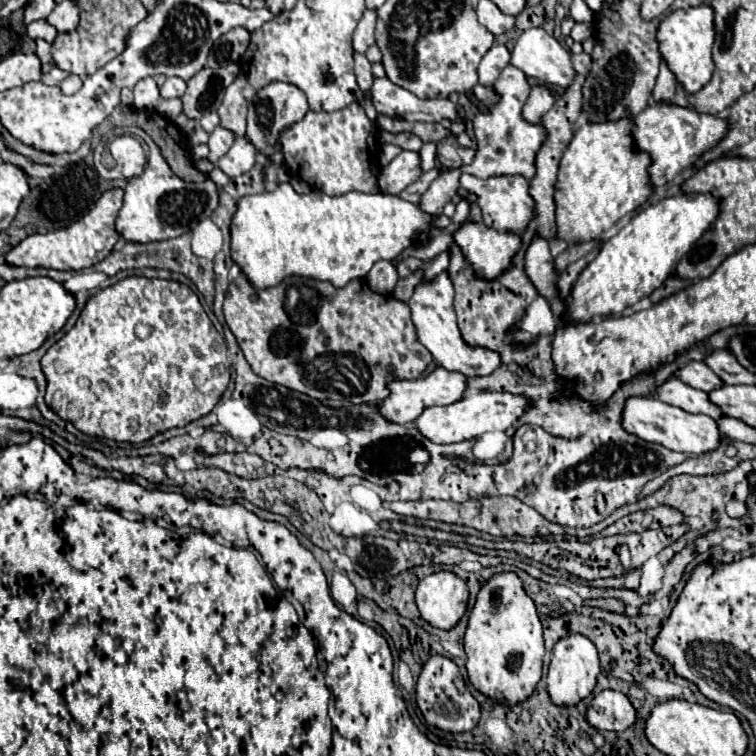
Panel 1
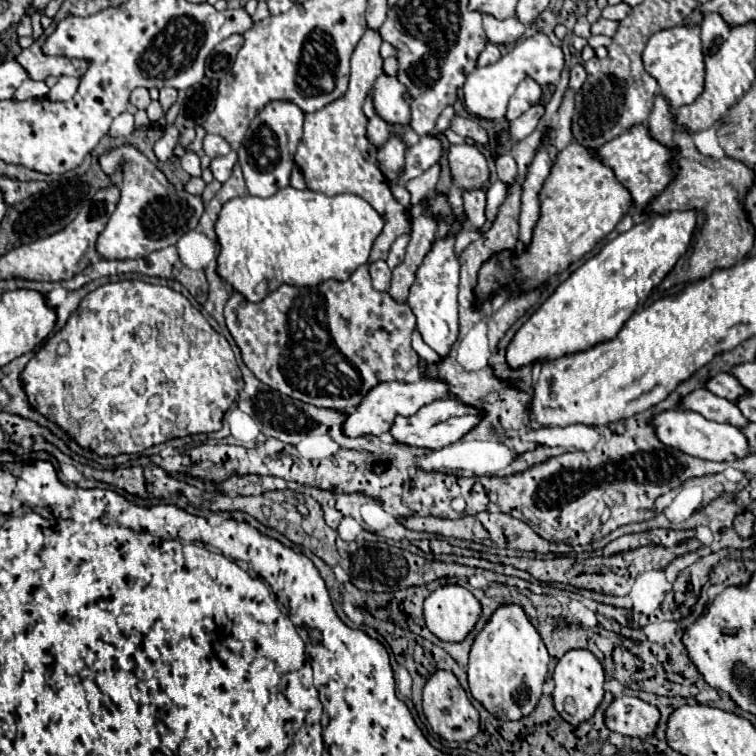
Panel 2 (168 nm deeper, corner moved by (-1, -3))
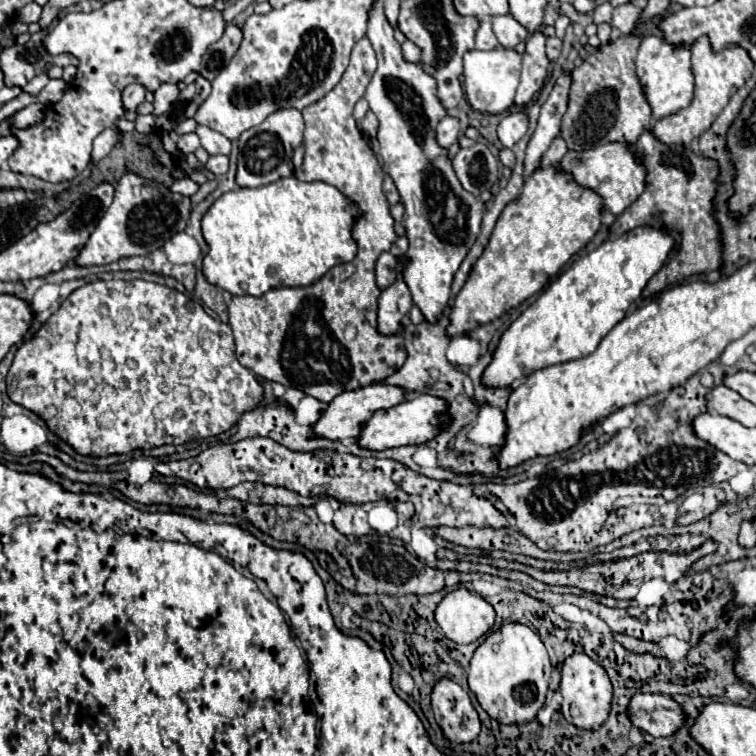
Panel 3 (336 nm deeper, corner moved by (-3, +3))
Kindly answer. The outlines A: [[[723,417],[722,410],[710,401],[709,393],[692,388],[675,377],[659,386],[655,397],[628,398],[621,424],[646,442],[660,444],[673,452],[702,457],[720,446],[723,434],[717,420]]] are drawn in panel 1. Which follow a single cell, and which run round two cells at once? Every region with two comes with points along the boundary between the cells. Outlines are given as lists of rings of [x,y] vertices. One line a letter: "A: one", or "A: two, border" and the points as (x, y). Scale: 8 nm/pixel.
A: two, border (655, 397), (671, 405), (681, 407), (686, 411), (709, 415), (716, 420)

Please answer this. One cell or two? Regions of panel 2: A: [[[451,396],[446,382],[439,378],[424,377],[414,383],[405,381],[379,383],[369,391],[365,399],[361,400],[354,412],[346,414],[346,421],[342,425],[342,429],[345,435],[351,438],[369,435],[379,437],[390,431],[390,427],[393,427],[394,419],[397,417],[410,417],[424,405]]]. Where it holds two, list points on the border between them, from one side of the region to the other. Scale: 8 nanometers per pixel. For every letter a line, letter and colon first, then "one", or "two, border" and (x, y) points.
A: one

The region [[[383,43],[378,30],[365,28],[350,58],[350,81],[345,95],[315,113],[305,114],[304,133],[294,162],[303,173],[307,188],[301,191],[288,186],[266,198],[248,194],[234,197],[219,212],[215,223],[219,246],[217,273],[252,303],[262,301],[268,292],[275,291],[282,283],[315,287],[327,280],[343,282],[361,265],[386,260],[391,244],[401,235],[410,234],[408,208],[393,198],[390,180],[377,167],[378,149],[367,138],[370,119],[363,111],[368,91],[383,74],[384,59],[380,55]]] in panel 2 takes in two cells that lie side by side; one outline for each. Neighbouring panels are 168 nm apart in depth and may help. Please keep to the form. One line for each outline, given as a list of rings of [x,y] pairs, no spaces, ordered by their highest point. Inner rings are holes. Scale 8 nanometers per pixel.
[[[365,28],[350,58],[350,81],[347,92],[337,101],[325,105],[323,109],[305,114],[304,133],[294,155],[294,162],[303,173],[306,186],[311,191],[327,196],[345,193],[358,195],[383,215],[385,227],[373,244],[368,264],[386,260],[391,244],[401,235],[411,232],[408,208],[403,207],[397,199],[393,198],[390,180],[386,179],[377,167],[378,149],[367,138],[367,124],[370,119],[365,116],[363,102],[368,91],[375,84],[375,80],[383,74],[384,59],[380,55],[380,47],[383,43],[378,30]]]
[[[291,186],[277,190],[271,197],[246,195],[234,197],[223,205],[217,223],[217,273],[232,289],[243,294],[252,303],[262,301],[268,292],[282,283],[296,287],[315,287],[323,281],[343,282],[358,267],[369,262],[371,250],[385,227],[385,218],[365,199],[349,193],[327,196],[323,193],[295,189]]]

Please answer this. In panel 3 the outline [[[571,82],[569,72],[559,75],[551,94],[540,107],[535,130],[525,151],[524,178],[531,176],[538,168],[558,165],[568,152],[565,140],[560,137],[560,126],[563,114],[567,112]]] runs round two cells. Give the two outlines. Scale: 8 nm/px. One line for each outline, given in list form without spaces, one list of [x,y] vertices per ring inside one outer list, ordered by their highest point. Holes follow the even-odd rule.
[[[569,72],[559,75],[551,94],[540,107],[535,130],[529,138],[525,151],[524,178],[538,170],[541,156],[547,152],[551,142],[560,136],[561,120],[563,114],[567,112],[571,82],[572,78]]]
[[[558,136],[553,142],[551,142],[551,146],[547,149],[547,152],[541,156],[539,168],[547,169],[554,165],[558,165],[561,158],[565,156],[567,152],[568,148],[565,144],[565,140]]]

